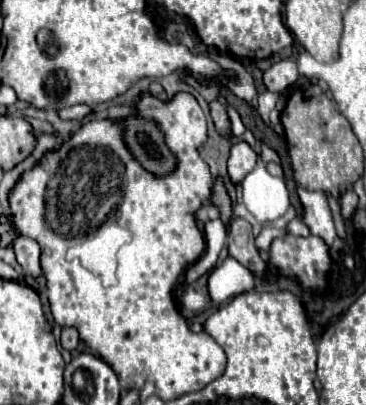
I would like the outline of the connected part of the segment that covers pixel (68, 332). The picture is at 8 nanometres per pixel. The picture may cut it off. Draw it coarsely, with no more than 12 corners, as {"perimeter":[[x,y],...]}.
{"perimeter":[[63,328],[61,346],[75,350],[79,332],[75,328]]}

